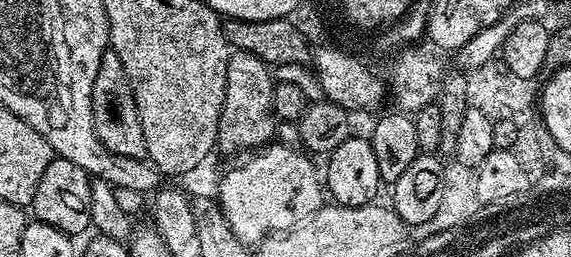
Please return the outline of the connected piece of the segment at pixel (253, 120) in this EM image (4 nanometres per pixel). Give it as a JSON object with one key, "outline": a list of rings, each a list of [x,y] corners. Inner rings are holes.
{"outline":[[[242,50],[230,53],[227,64],[227,88],[219,116],[216,149],[233,154],[236,150],[256,152],[272,143],[277,133],[278,119],[273,112],[275,79],[268,62]]]}

